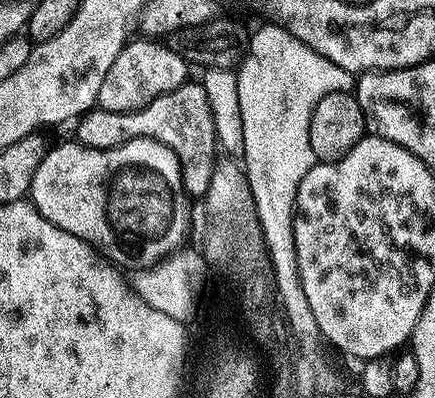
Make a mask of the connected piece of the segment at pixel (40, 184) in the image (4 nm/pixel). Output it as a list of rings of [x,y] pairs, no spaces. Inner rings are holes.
[[[132,139],[126,143],[121,143],[117,147],[108,147],[107,149],[84,147],[76,141],[61,143],[58,147],[50,146],[45,152],[43,161],[39,163],[39,169],[35,169],[35,177],[29,186],[28,198],[37,211],[43,213],[43,217],[47,217],[47,221],[51,221],[51,225],[59,225],[59,229],[87,241],[110,261],[117,261],[117,258],[122,255],[131,266],[137,267],[136,269],[156,267],[162,260],[182,250],[186,246],[185,238],[189,235],[189,202],[191,202],[191,199],[185,190],[185,183],[181,179],[179,157],[170,147],[154,139]]]

